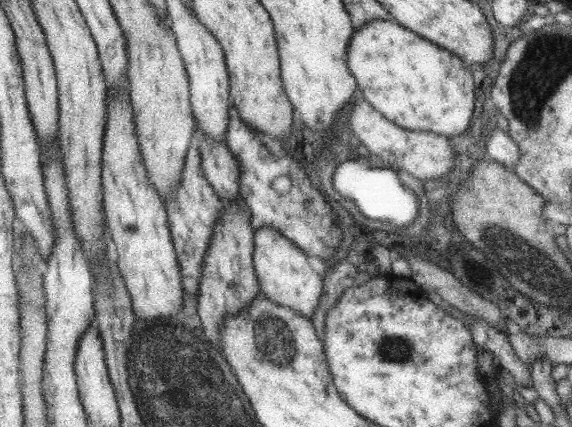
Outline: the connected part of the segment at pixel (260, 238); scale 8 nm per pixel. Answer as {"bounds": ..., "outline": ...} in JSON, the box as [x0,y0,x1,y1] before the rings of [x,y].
{"bounds":[252,227,323,318],"outline":[[[270,227],[253,229],[252,265],[259,291],[272,303],[288,307],[298,315],[309,318],[322,293],[323,277],[318,275],[306,261],[305,253],[296,247],[288,238]]]}

